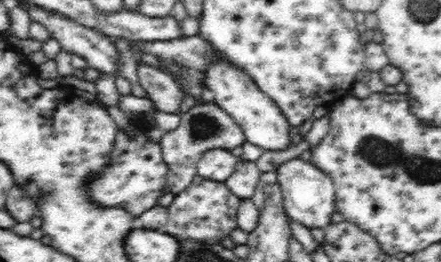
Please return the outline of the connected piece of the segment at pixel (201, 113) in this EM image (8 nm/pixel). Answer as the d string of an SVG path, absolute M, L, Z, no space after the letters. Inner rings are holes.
M214 102L201 103L191 107L187 112L180 113L180 125L172 131L165 132L160 139L161 156L167 163L167 187L166 190L176 194L183 192L193 182L198 174L197 163L199 157L207 150L224 148L233 150L237 146L245 144L245 133L241 127Z

